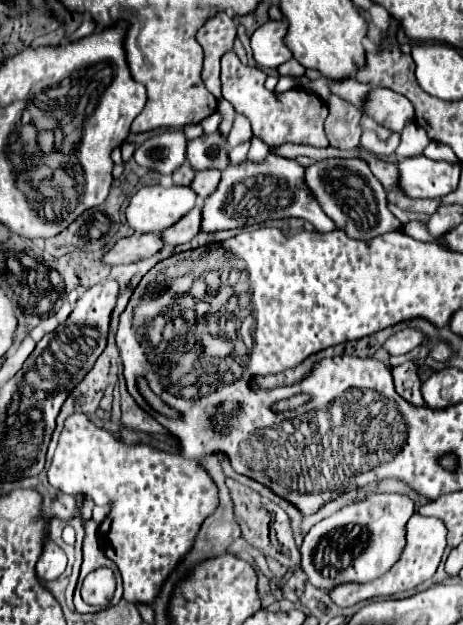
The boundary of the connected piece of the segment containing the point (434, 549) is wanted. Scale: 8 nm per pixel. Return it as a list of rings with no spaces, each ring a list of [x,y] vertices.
[[[414,513],[410,517],[410,521],[406,523],[406,547],[402,551],[402,559],[398,559],[392,569],[380,577],[380,579],[374,579],[370,583],[346,583],[346,585],[338,585],[334,587],[328,595],[330,599],[338,605],[338,607],[352,607],[360,601],[366,601],[366,599],[372,599],[372,597],[388,597],[388,595],[394,595],[394,593],[400,593],[400,591],[410,591],[414,587],[418,587],[420,583],[428,581],[436,569],[438,569],[438,563],[442,559],[442,555],[447,546],[446,541],[447,529],[442,525],[440,519],[428,519],[428,517],[422,517],[418,513]]]

